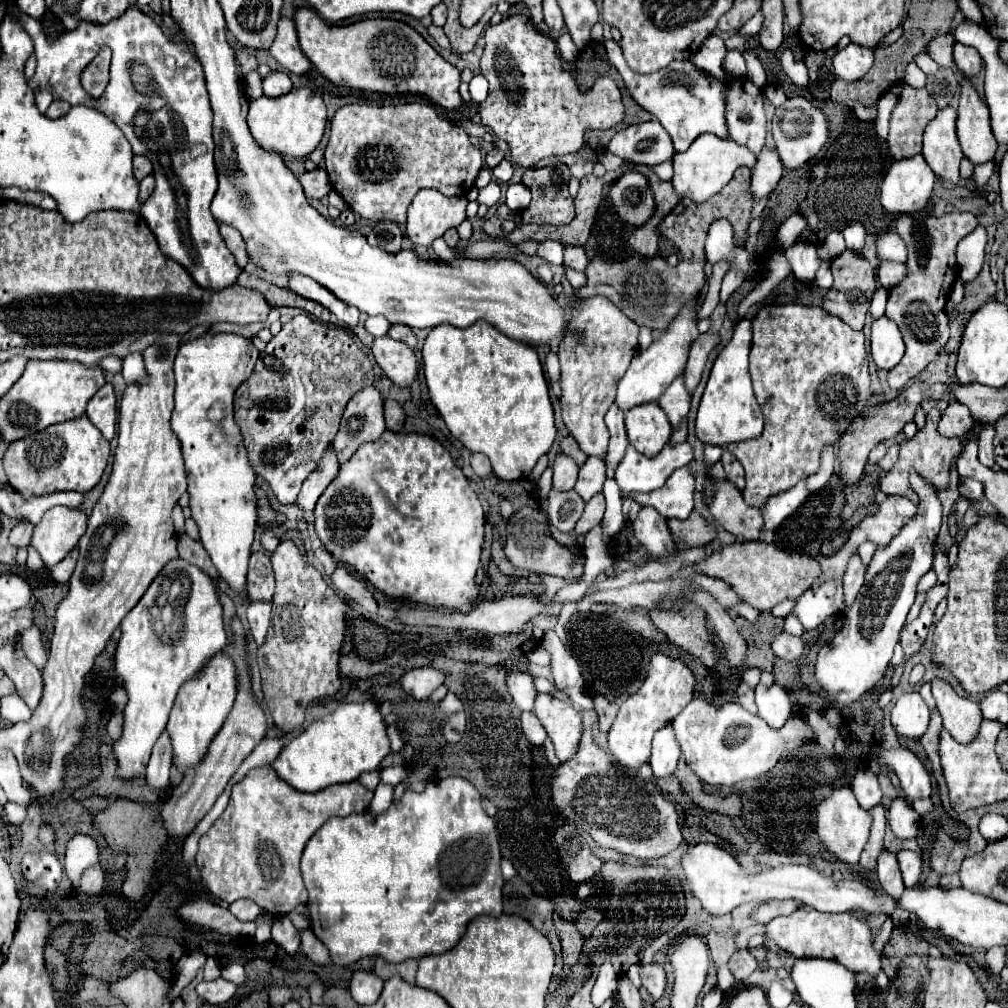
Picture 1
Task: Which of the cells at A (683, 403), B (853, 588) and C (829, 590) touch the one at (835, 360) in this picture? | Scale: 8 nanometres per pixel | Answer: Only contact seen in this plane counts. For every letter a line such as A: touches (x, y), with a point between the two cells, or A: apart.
A: apart
B: apart
C: apart

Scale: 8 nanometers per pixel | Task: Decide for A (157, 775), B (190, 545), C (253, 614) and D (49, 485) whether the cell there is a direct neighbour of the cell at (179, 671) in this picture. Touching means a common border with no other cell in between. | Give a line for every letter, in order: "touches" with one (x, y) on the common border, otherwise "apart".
A: touches (151, 752)
B: touches (195, 565)
C: apart
D: apart

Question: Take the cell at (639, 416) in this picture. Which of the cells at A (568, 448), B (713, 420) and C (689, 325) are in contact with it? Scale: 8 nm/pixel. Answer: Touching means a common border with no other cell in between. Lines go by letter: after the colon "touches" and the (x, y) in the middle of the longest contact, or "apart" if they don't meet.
A: apart
B: apart
C: touches (641, 403)

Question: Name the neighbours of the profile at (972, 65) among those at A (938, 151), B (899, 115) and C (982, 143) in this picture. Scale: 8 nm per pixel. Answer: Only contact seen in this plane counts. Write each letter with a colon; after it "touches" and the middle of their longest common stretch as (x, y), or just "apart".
A: apart
B: apart
C: touches (965, 72)

